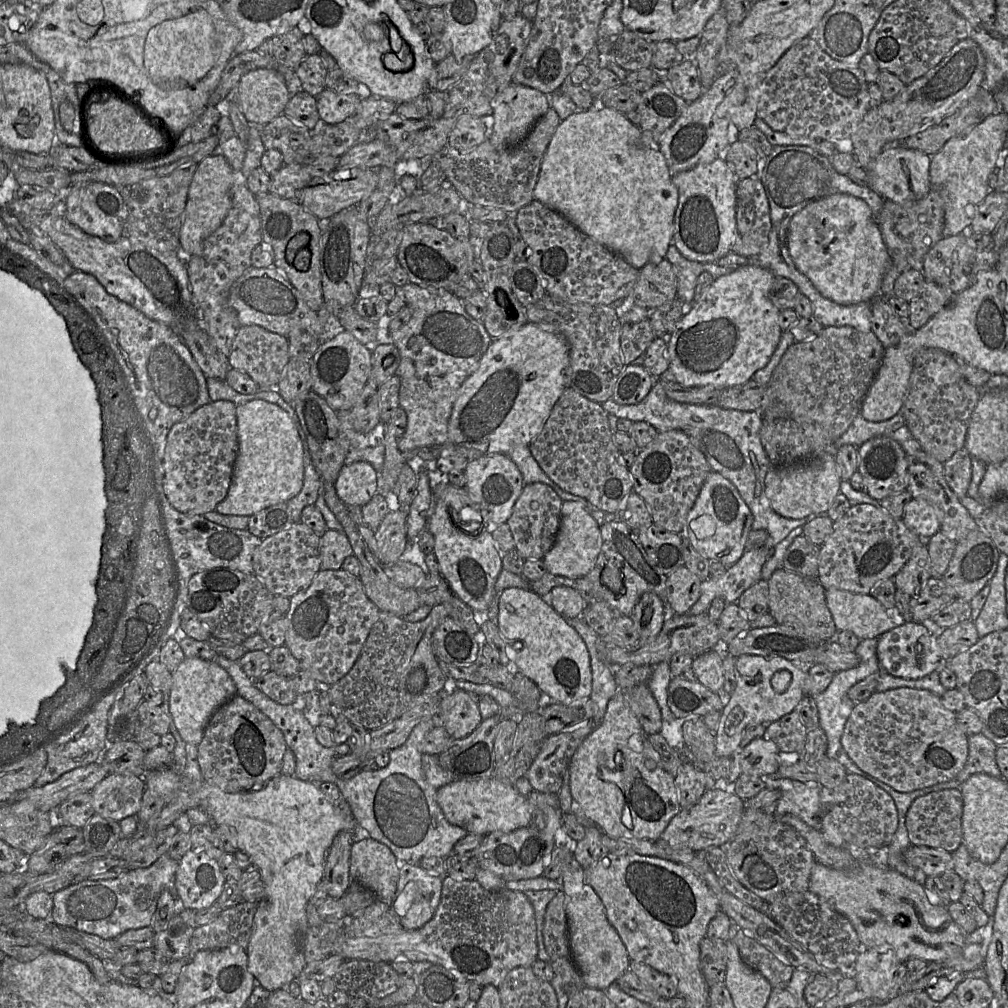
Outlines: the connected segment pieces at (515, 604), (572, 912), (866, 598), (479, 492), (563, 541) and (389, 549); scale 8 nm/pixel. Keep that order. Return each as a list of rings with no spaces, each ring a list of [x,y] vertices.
[[[505,589],[499,600],[497,626],[506,642],[506,654],[517,671],[532,680],[552,701],[575,706],[590,699],[592,672],[587,646],[568,620],[541,596],[530,589]]]
[[[573,858],[560,877],[561,890],[565,893],[569,947],[584,984],[605,990],[629,969],[631,959],[617,930],[607,918],[601,898],[587,882],[584,871],[581,864]]]
[[[828,588],[825,590],[825,599],[837,630],[851,631],[861,640],[868,638],[878,639],[878,637],[884,632],[887,632],[901,624],[896,612],[888,611],[870,594],[861,594],[836,588]]]
[[[491,454],[470,461],[464,470],[464,475],[465,489],[469,497],[487,510],[489,520],[495,525],[506,523],[525,485],[516,464],[507,455]]]
[[[564,501],[561,507],[561,523],[556,541],[542,561],[548,573],[577,579],[587,575],[601,549],[600,526],[579,502]]]
[[[404,508],[388,511],[375,531],[379,561],[384,567],[396,563],[407,546],[406,520]]]

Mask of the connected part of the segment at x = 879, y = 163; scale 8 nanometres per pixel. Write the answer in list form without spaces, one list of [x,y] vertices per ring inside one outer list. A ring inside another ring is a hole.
[[[902,144],[888,146],[871,164],[868,185],[885,200],[891,200],[899,204],[920,200],[931,190],[931,158],[931,156],[920,150],[909,149]]]

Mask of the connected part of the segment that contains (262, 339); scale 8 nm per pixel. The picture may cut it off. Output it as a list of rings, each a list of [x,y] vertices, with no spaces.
[[[258,325],[240,327],[228,356],[230,366],[248,374],[260,389],[276,388],[289,359],[288,339]]]

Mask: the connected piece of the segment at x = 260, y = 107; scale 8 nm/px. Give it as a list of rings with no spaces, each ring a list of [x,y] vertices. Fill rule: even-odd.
[[[258,68],[244,74],[235,90],[235,98],[248,122],[266,125],[283,114],[291,91],[276,69]]]

